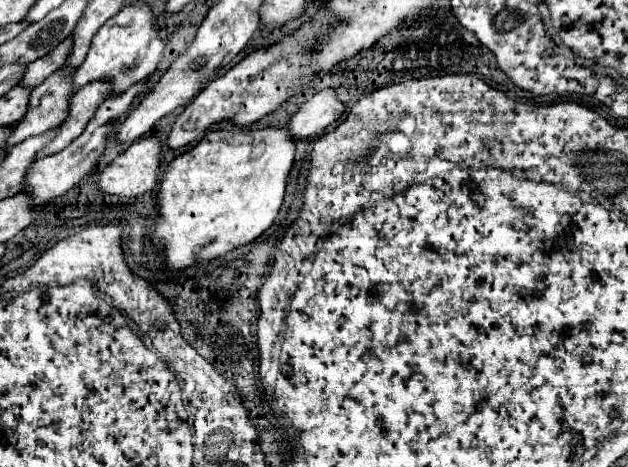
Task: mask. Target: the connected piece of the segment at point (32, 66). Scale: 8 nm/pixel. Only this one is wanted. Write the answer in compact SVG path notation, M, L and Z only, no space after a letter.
M45 55L45 57L43 57L43 65L41 65L39 59L33 61L33 63L29 63L29 65L27 65L27 71L25 71L25 77L21 77L19 85L33 89L33 87L37 87L41 81L45 81L45 77L49 77L51 73L55 73L59 67L51 65L49 59L51 59L51 57Z

